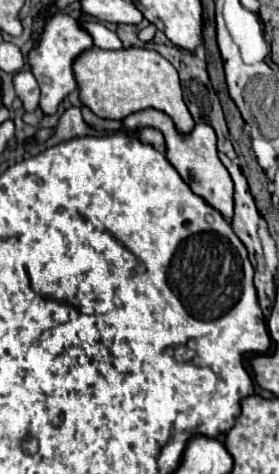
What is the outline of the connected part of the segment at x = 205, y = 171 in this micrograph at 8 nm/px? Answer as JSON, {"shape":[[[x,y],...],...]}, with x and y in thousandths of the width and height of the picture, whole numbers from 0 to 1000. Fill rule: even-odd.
{"shape":[[[516,232],[516,236],[466,241],[444,253],[444,266],[466,270],[466,274],[523,270],[523,266],[573,274],[588,283],[588,295],[595,295],[595,325],[588,325],[595,338],[638,359],[638,367],[659,376],[659,384],[681,392],[681,401],[695,409],[710,409],[738,430],[753,430],[760,439],[774,439],[803,456],[810,468],[832,468],[832,456],[839,456],[839,388],[832,388],[832,376],[817,371],[817,359],[803,354],[803,346],[781,333],[774,283],[760,278],[753,262],[703,262],[703,270],[688,274],[688,283],[652,291],[624,274],[616,253],[588,236]]]}

